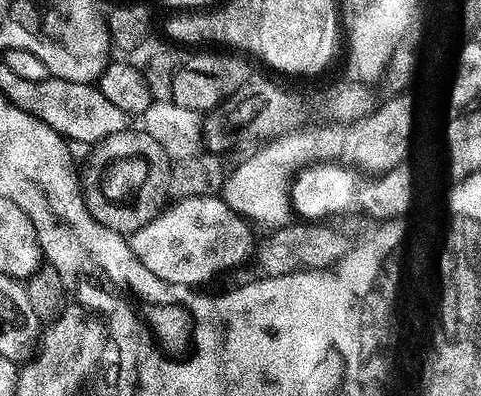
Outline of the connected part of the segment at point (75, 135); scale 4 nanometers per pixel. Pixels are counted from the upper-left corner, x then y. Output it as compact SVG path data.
M45 77L35 84L36 95L32 104L26 107L29 115L54 129L65 140L95 145L111 134L125 130L129 126L129 112L118 109L106 101L95 86L74 81L62 81Z

